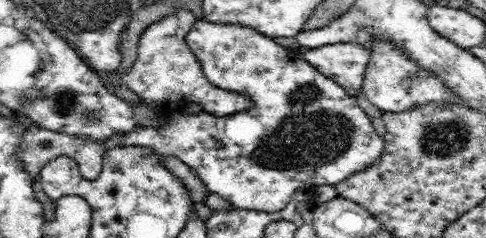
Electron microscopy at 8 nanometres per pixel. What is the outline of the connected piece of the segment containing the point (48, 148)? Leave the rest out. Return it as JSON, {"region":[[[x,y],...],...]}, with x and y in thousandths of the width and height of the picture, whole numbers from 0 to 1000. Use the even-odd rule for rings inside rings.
{"region":[[[420,76],[407,80],[385,134],[383,176],[430,345],[477,395],[504,395],[521,433],[512,458],[492,466],[490,487],[461,492],[422,466],[405,483],[368,466],[348,483],[335,546],[282,525],[276,550],[235,576],[216,605],[191,597],[183,576],[117,563],[68,513],[51,538],[47,618],[39,618],[35,647],[47,714],[78,752],[93,693],[123,651],[138,651],[158,676],[171,748],[191,756],[208,731],[210,664],[220,630],[261,613],[302,618],[329,655],[368,664],[418,761],[428,807],[451,815],[481,874],[558,899],[586,882],[615,790],[691,777],[730,727],[755,718],[788,651],[790,576],[776,567],[763,496],[739,450],[733,403],[718,399],[693,345],[630,261],[615,206],[586,202],[516,113],[490,97],[434,97]]]}

